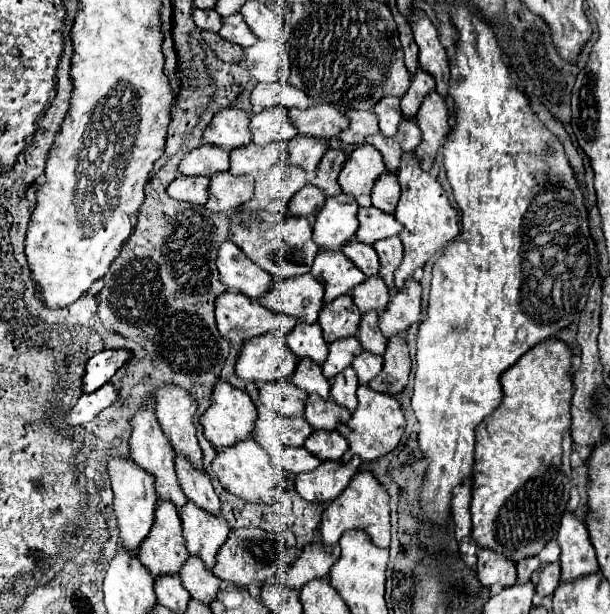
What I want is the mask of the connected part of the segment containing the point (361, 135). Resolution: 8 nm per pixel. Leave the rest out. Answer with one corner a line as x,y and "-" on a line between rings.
350,110
348,114
350,126
340,132
340,140
344,144
362,144
366,140
366,136
376,134
378,132
378,118
374,112
364,112
364,110

